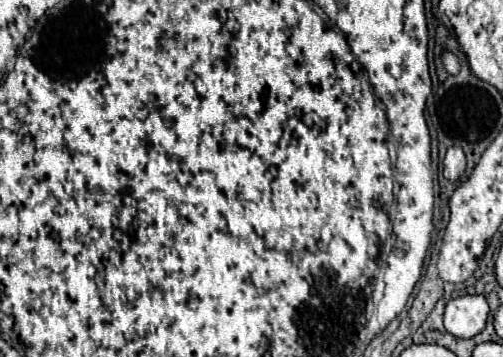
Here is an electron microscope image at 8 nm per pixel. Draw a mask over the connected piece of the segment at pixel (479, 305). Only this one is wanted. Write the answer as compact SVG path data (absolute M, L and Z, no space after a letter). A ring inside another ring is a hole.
M463 295L451 299L445 307L445 329L461 339L469 339L483 331L487 321L487 301L483 295Z

